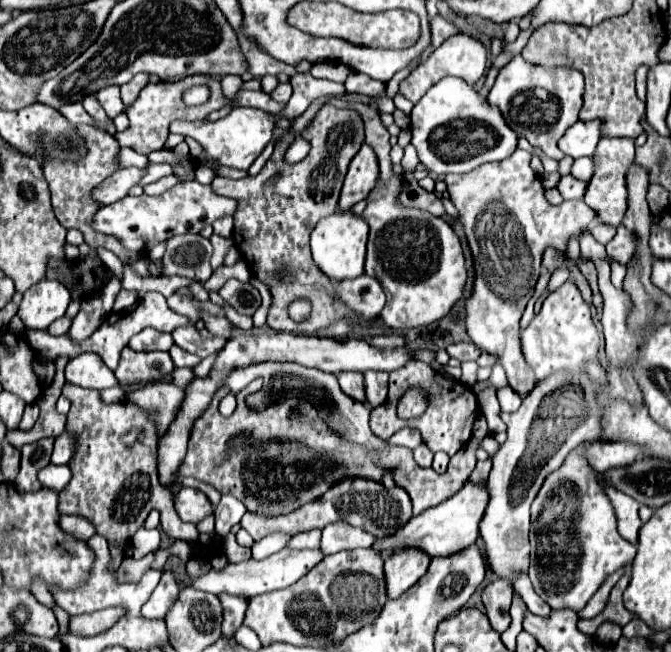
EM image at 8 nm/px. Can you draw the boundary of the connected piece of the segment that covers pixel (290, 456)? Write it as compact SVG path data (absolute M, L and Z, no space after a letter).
M261 378L255 379L236 394L238 406L228 418L218 412L218 404L228 394L228 388L216 392L210 408L194 422L188 454L178 472L178 476L192 476L208 482L222 494L230 492L242 500L248 512L282 516L318 500L334 482L346 476L362 476L380 482L384 472L394 468L394 480L410 494L414 516L418 516L458 492L476 466L476 450L480 448L478 438L472 438L456 456L452 456L444 474L436 474L432 468L420 468L412 458L412 450L402 446L388 444L386 450L374 452L346 442L318 418L316 410L304 410L302 406L282 410L278 403L264 410L250 408L246 398L258 392L262 383Z

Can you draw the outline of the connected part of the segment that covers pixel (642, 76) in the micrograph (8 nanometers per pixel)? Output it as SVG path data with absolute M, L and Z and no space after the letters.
M641 66L638 68L635 74L636 81L636 93L640 100L646 100L646 82L647 82L647 74L649 68L646 66Z

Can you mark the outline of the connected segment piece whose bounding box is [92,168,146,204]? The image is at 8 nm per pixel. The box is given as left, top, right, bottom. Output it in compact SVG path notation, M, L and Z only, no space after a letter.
M120 168L120 170L116 170L110 178L106 178L106 180L92 192L92 196L94 196L94 200L98 200L100 204L118 202L118 200L122 200L122 198L128 194L128 190L130 190L132 186L136 186L136 184L142 180L144 174L146 174L146 168L142 168L142 170L138 170L138 168Z

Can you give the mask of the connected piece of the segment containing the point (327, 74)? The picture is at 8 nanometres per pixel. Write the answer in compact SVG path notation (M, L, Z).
M320 62L312 66L312 76L314 78L326 78L326 80L336 80L336 82L344 82L346 76L350 74L350 68L338 64L338 62Z

